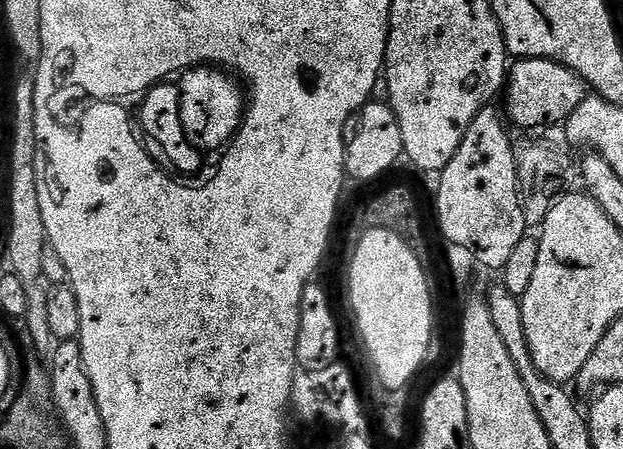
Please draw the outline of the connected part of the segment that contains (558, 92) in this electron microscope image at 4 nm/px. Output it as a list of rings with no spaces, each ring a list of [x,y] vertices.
[[[518,59],[516,61],[517,64],[508,69],[507,72],[507,83],[503,89],[503,100],[505,96],[505,108],[503,107],[504,115],[507,117],[508,123],[510,125],[518,124],[518,129],[521,130],[528,130],[531,128],[543,128],[546,125],[549,126],[557,126],[560,125],[562,122],[569,119],[571,113],[575,110],[575,106],[579,106],[579,102],[583,102],[587,95],[587,85],[584,80],[581,79],[580,76],[575,75],[573,71],[569,68],[564,68],[562,64],[556,64],[554,60],[522,60]]]

